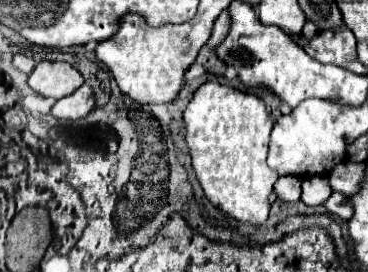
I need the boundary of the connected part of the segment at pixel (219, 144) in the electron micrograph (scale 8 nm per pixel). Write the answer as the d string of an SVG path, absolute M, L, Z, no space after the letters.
M209 81L201 85L191 103L185 109L185 125L187 125L187 145L191 149L193 167L197 171L197 179L207 195L207 199L221 209L225 215L251 225L263 225L269 215L269 195L273 193L273 185L277 181L277 173L267 167L267 151L269 151L269 135L275 125L271 113L265 109L265 101L257 95L243 93L235 87L221 85L217 81Z

